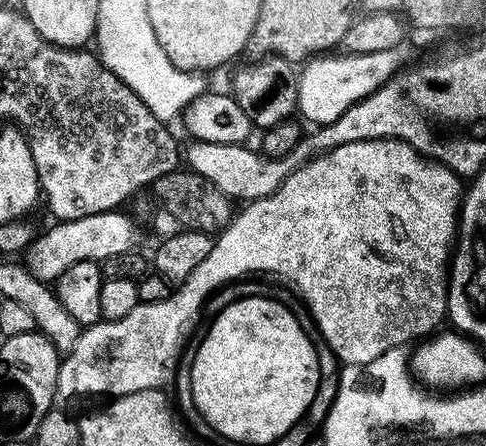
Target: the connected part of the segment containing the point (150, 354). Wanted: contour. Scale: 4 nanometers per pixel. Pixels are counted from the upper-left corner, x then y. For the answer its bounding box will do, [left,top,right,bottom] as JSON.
[55,138,464,406]

